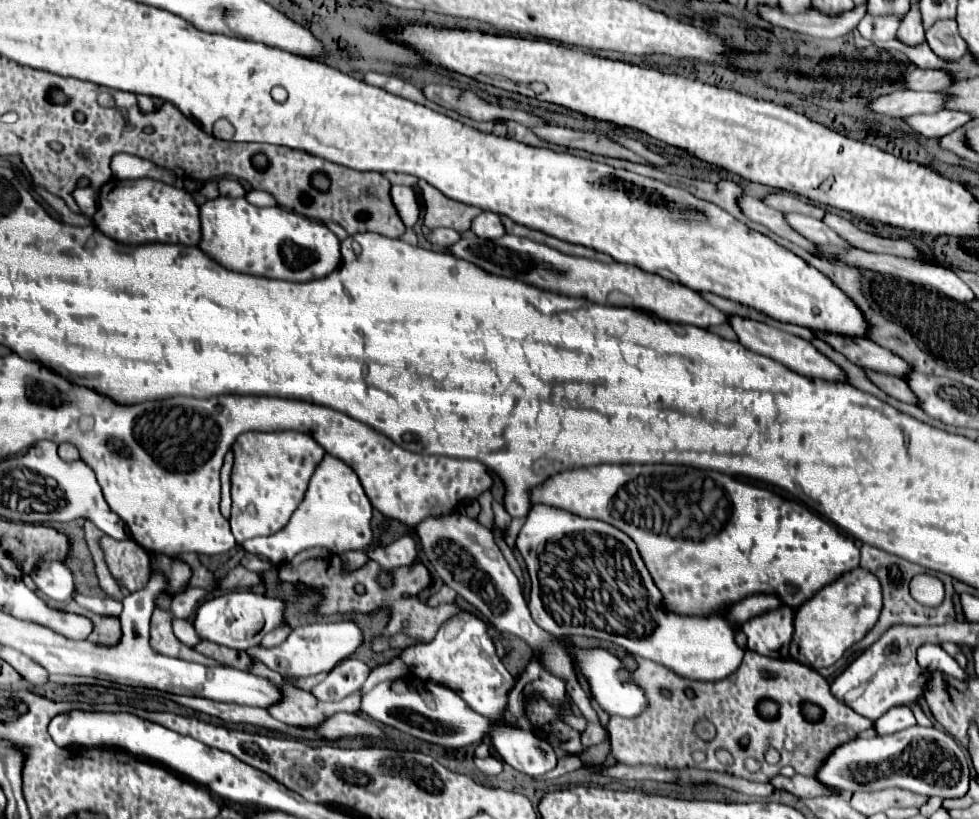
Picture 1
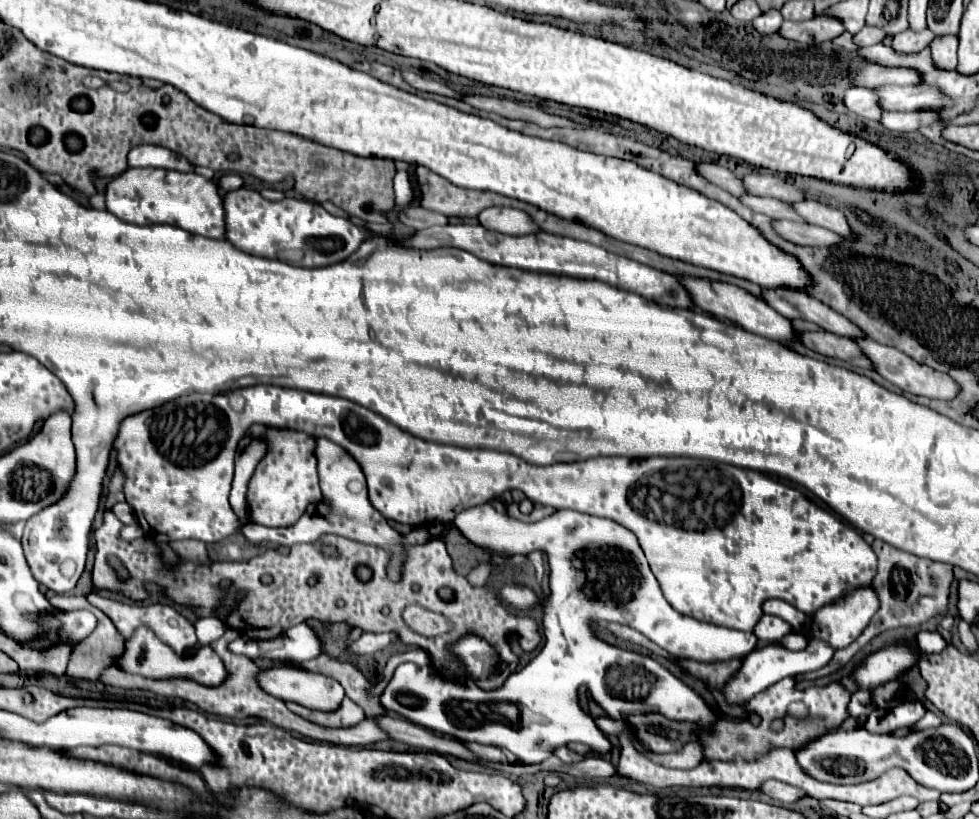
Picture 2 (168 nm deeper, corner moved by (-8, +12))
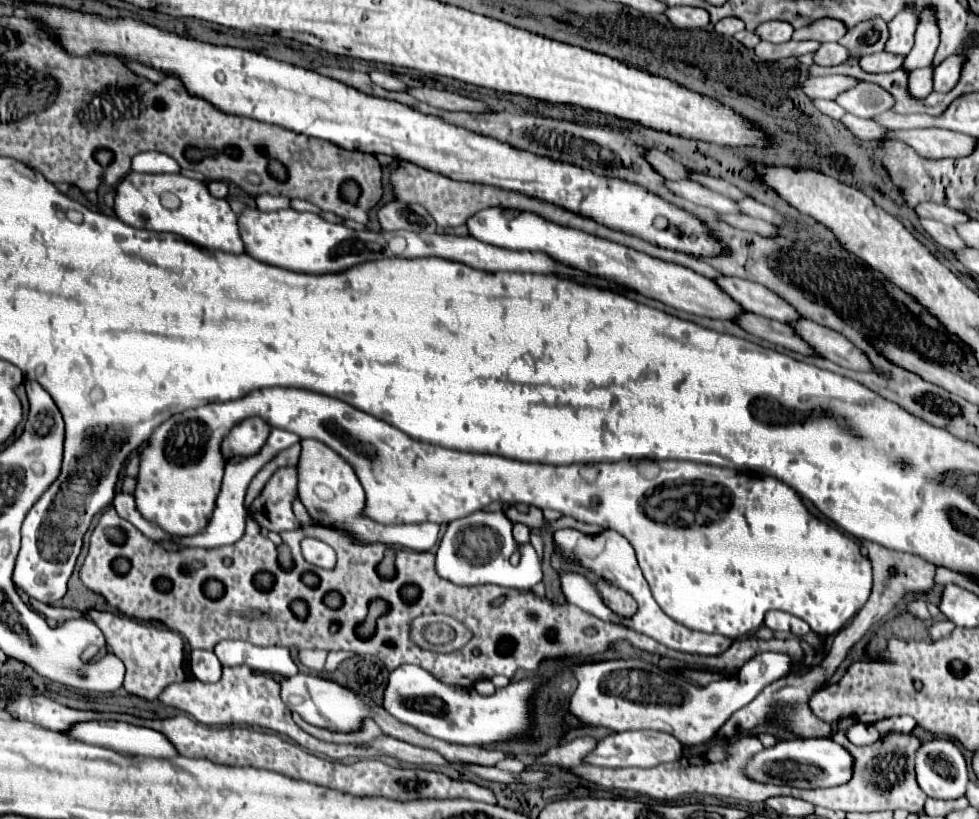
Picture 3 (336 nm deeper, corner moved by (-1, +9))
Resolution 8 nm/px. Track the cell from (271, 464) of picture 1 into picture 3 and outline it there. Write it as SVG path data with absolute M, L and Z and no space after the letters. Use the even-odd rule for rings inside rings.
M296 466L280 468L264 486L262 494L252 502L250 514L264 530L278 534L294 530L300 526L292 512L292 500L296 496Z

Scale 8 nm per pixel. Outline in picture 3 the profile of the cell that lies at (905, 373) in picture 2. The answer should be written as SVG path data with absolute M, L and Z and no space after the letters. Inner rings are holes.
M802 318L792 320L790 326L818 356L850 370L872 368L872 364L868 364L868 358L862 352L856 352L856 348L852 348L852 344L848 344L848 340L844 340L844 336L838 332Z

